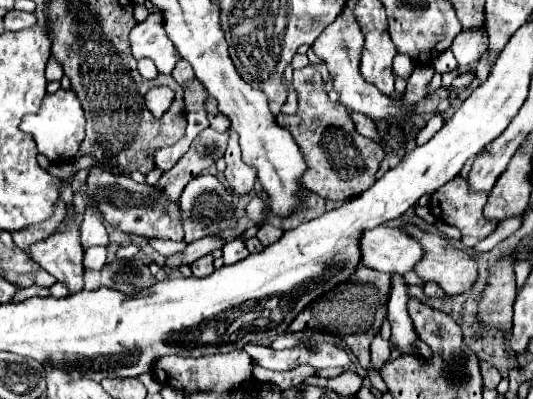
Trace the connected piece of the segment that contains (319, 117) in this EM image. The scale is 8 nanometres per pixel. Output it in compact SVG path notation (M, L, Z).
M314 66L294 70L292 86L298 92L298 112L288 116L288 120L278 120L278 124L294 136L306 160L308 168L300 182L310 192L330 200L348 200L362 194L376 182L376 170L384 158L382 146L356 132L354 122L340 102L330 102L322 76Z

